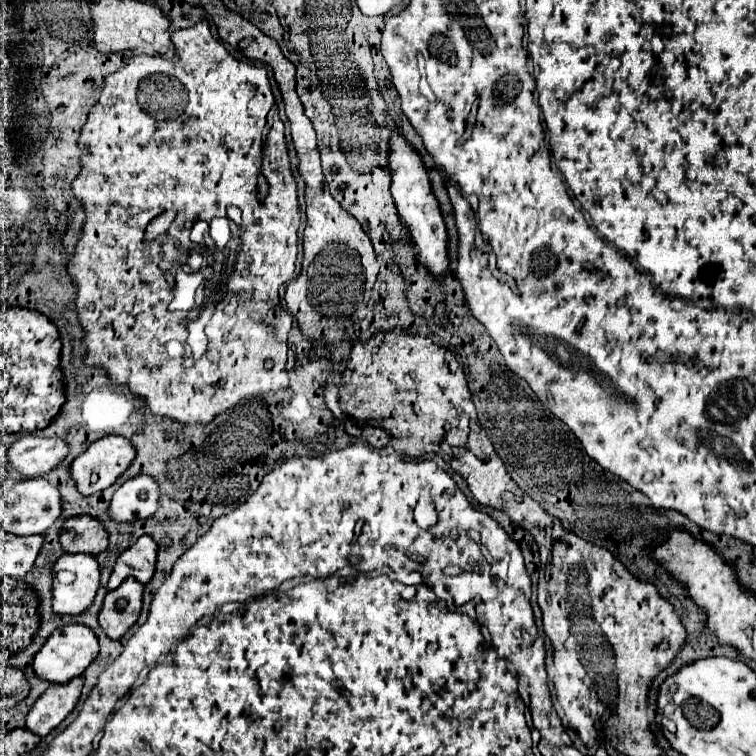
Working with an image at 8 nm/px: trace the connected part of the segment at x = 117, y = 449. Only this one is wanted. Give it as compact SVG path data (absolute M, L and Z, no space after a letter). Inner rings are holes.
M107 435L91 443L89 449L73 461L71 477L81 493L99 493L111 487L117 477L125 473L125 469L133 463L135 455L135 447L129 439L119 435ZM91 475L97 475L95 483L91 481Z

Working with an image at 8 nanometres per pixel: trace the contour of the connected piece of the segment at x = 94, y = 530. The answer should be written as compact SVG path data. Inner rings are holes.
M81 515L65 519L65 529L59 541L67 553L97 555L109 547L109 533L97 519Z

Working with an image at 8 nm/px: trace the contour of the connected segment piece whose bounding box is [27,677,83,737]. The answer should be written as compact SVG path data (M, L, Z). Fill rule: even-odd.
M71 679L63 685L51 685L31 707L27 729L39 737L47 737L77 705L83 689L83 679Z

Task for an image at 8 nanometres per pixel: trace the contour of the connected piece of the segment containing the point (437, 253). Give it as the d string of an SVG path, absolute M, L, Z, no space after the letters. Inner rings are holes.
M393 129L393 137L391 137L391 153L389 153L389 169L393 173L393 183L391 183L391 193L393 199L397 203L399 215L403 219L403 223L411 229L413 235L413 243L417 249L417 261L427 265L429 271L437 277L443 279L449 259L447 259L447 229L439 211L439 203L431 193L431 185L429 185L429 177L427 171L421 163L421 155L411 149L411 145L401 137L401 133L397 129Z

